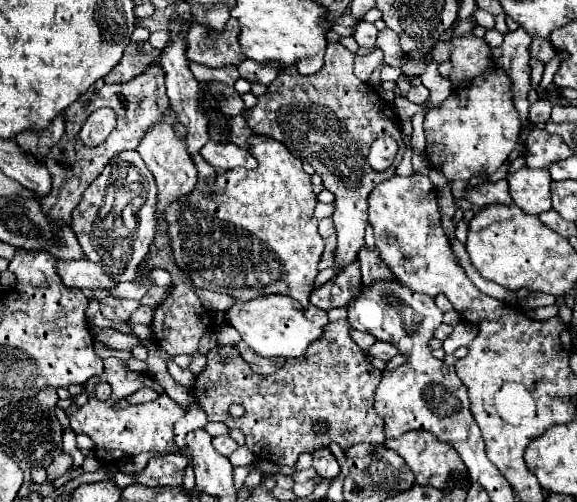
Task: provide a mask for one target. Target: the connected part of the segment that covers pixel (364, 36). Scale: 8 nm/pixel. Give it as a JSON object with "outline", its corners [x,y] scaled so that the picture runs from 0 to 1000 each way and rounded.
{"outline":[[[626,42],[615,54],[615,66],[612,66],[615,82],[622,86],[622,94],[633,94],[633,98],[650,98],[653,94],[653,86],[650,86],[653,70],[657,70],[657,62],[643,46],[636,46],[636,42]]]}

